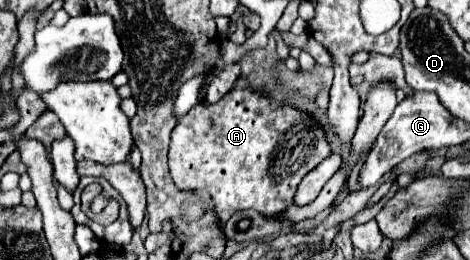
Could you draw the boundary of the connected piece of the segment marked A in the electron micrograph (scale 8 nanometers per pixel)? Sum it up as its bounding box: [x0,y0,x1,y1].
[169,89,331,227]

